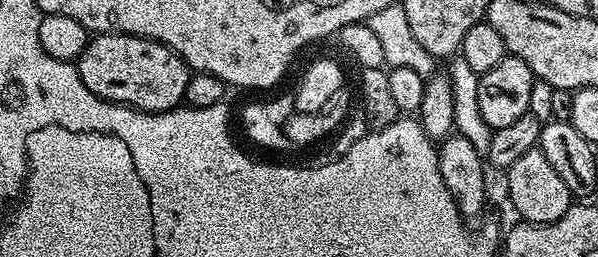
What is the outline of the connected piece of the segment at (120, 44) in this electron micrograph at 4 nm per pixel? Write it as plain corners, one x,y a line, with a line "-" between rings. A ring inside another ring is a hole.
124,32
92,35
79,56
77,67
81,74
81,82
85,82
85,86
89,86
93,94
97,94
102,100
112,100
114,104
137,108
140,112
167,112
170,108
180,107
184,103
185,86
193,75
187,63
161,41
146,40
144,36
130,36

